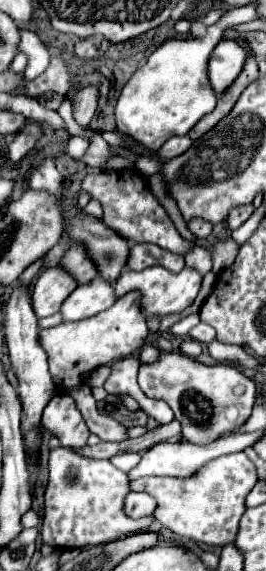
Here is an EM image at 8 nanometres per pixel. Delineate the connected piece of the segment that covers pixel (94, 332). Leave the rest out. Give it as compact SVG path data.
M131 291L125 297L119 297L111 309L101 311L95 317L81 321L65 321L57 327L43 329L41 345L49 355L49 373L57 389L63 393L73 385L85 383L95 367L109 365L135 353L147 339L147 335L149 329L145 323L145 313L141 309L141 295L137 291Z

